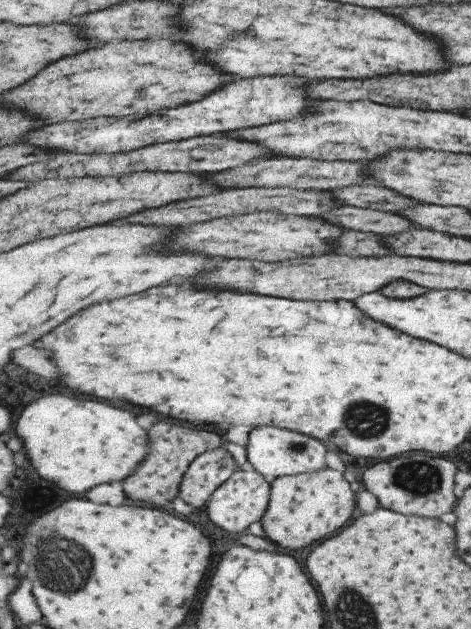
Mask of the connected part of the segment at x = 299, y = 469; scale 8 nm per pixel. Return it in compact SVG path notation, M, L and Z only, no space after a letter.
M263 426L259 430L253 430L249 438L249 448L246 449L250 464L270 483L280 477L319 472L327 466L327 446L321 440L275 426Z

